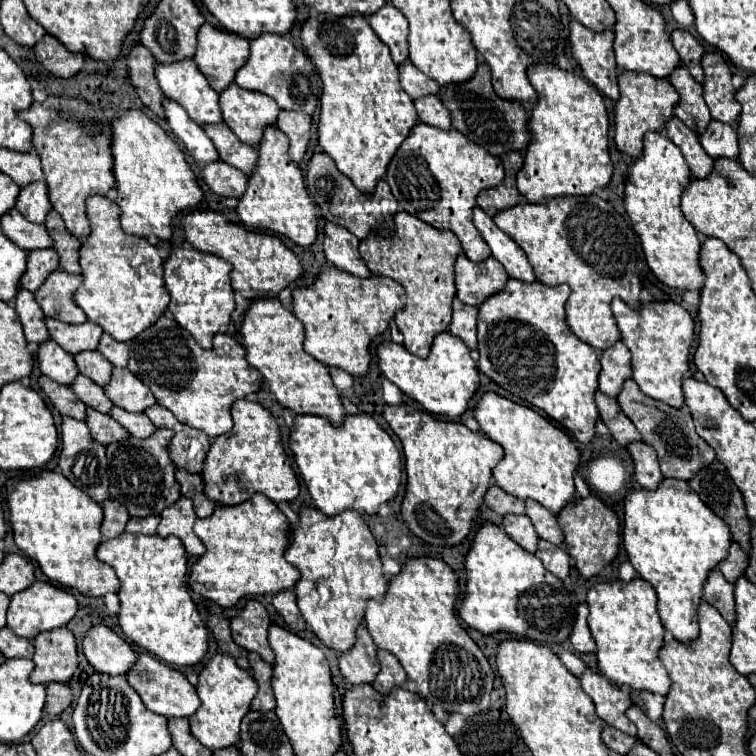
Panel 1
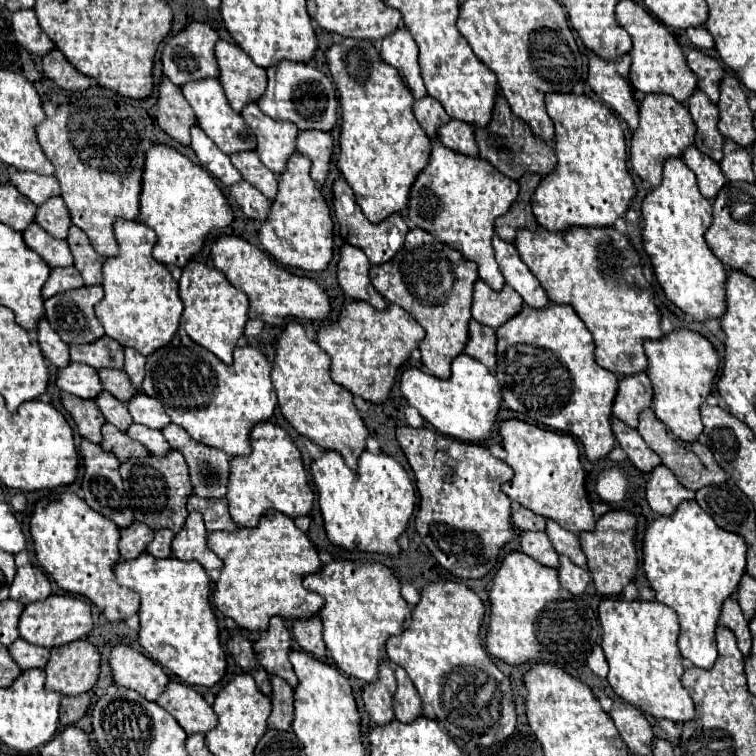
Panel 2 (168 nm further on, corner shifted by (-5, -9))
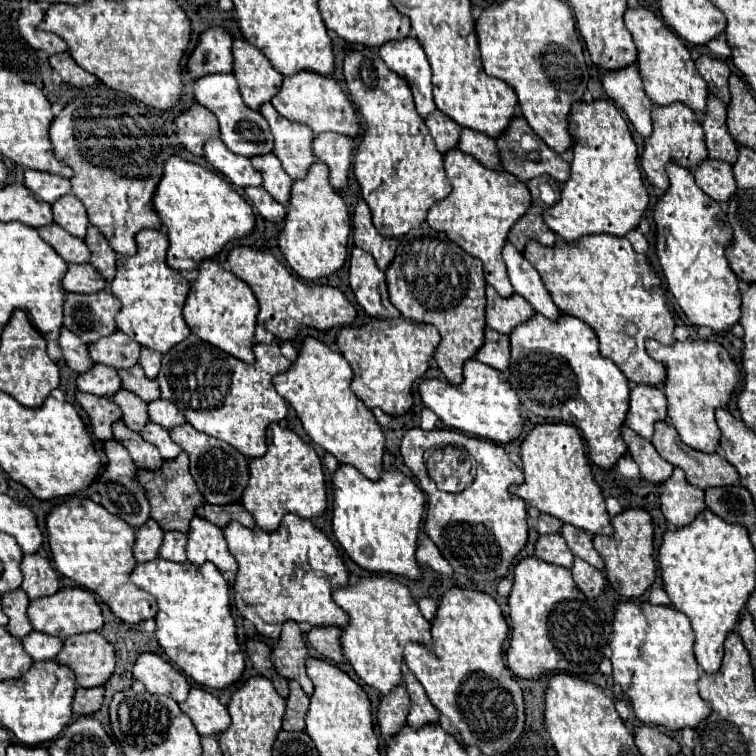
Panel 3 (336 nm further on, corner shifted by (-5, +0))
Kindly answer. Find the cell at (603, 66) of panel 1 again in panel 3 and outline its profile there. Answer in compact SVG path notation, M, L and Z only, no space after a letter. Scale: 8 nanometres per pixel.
M635 65L605 73L603 77L605 93L623 109L627 119L633 123L635 131L641 137L649 137L653 133L651 125L651 109L653 101L647 97L643 89L643 81Z

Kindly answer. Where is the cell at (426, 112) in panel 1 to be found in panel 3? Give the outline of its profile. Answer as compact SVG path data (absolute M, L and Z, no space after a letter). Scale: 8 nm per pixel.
M463 129L461 131L461 141L459 141L459 149L471 157L475 157L477 161L481 161L483 165L487 165L493 171L501 169L501 157L497 153L497 145L495 139L477 133L473 129Z

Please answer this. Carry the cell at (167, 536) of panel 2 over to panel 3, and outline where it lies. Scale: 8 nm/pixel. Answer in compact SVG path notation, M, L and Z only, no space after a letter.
M167 531L165 533L165 541L161 545L159 555L167 561L175 561L175 563L185 563L185 545L187 545L187 537L179 531Z

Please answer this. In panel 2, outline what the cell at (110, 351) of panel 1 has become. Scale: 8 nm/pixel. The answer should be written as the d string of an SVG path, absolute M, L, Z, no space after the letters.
M125 348L125 374L133 382L133 386L141 386L143 376L145 376L145 356L139 354L133 348Z

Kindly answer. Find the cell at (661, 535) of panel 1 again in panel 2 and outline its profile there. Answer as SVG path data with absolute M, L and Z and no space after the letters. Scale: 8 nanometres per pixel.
M685 500L677 506L675 514L671 516L657 516L649 526L645 528L643 544L643 570L649 580L649 586L655 590L655 600L671 606L679 616L679 640L677 646L681 650L681 656L693 662L699 668L711 668L717 660L717 646L715 646L715 626L719 622L721 604L727 596L731 596L737 590L737 584L745 572L745 540L739 534L721 530L709 514L697 506L697 500Z

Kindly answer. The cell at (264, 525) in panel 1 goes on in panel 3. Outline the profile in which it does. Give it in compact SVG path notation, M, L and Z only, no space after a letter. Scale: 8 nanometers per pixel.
M285 515L275 533L241 527L237 521L225 529L229 553L237 559L239 571L233 585L235 607L255 623L257 631L269 639L279 639L285 621L309 623L311 627L345 627L349 615L333 601L333 591L349 585L349 571L337 547L309 519Z

